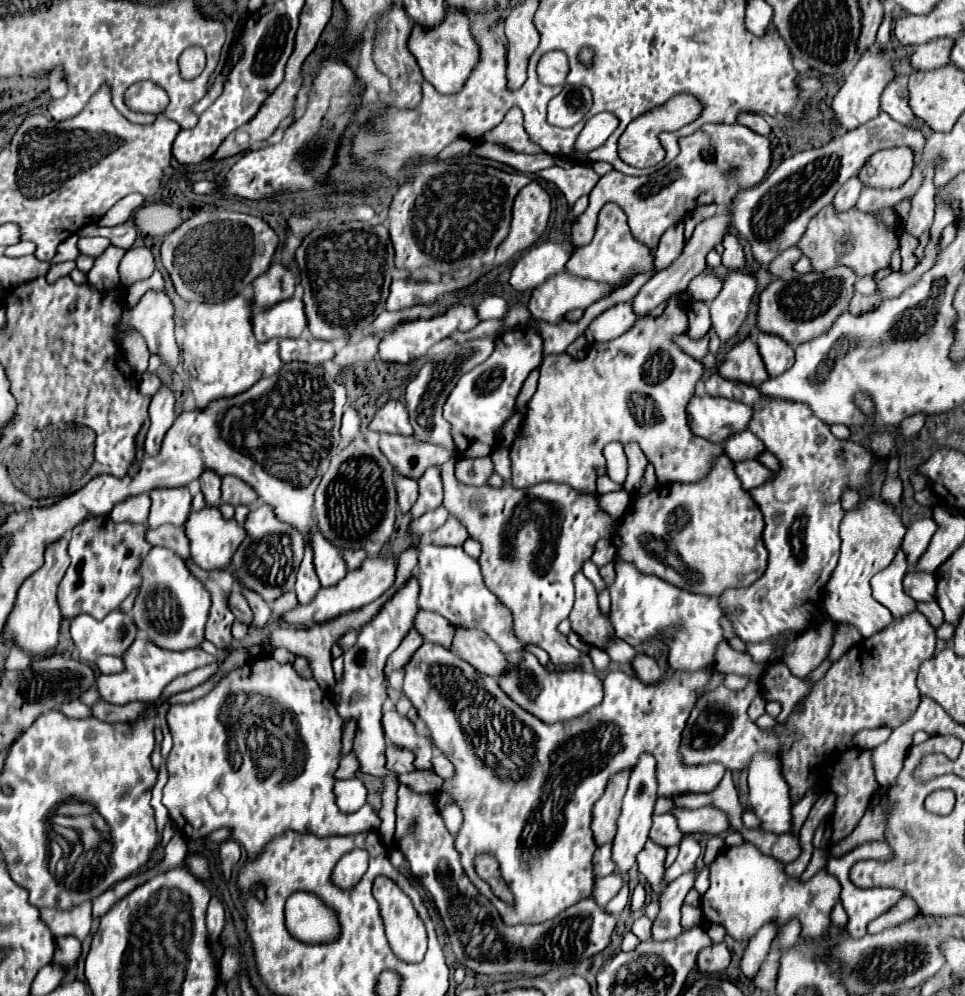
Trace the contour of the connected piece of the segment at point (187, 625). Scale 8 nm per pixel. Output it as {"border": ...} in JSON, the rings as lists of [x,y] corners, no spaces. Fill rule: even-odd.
{"border":[[[153,548],[141,564],[143,584],[133,606],[133,618],[141,632],[157,646],[167,650],[195,648],[205,640],[211,596],[207,588],[185,566],[185,562],[167,548]]]}

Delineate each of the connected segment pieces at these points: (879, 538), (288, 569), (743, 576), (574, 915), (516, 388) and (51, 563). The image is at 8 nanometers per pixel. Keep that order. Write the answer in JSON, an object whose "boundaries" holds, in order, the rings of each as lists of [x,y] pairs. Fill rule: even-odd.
{"boundaries":[[[[867,498],[861,500],[857,510],[845,514],[845,520],[841,522],[841,558],[833,572],[835,578],[829,582],[827,598],[821,604],[825,616],[855,626],[863,638],[871,638],[893,620],[893,614],[871,596],[869,584],[875,574],[891,564],[906,533],[897,510],[884,503],[879,498]]],[[[267,504],[251,510],[243,522],[243,528],[247,536],[231,558],[233,576],[243,588],[257,592],[267,602],[273,602],[281,594],[293,590],[295,574],[303,560],[303,548],[305,548],[303,536],[293,526],[281,524],[273,516],[273,508],[267,508]],[[265,536],[271,536],[271,538],[265,538]]],[[[725,454],[717,458],[717,464],[713,466],[713,472],[709,472],[709,476],[705,480],[701,480],[697,484],[665,484],[665,486],[653,488],[649,494],[645,494],[639,500],[635,500],[635,504],[629,506],[627,514],[621,520],[619,536],[615,538],[615,546],[617,546],[617,552],[621,552],[621,556],[625,556],[625,560],[629,560],[637,568],[641,568],[641,572],[649,572],[653,576],[659,576],[659,578],[663,578],[663,580],[679,586],[679,588],[685,588],[689,592],[707,594],[707,596],[715,596],[715,598],[719,598],[727,588],[745,588],[745,586],[751,586],[765,572],[765,568],[767,568],[767,548],[763,544],[763,516],[761,516],[761,510],[753,502],[751,494],[741,488],[741,482],[739,482],[739,478],[735,474],[733,460]]],[[[399,786],[395,814],[395,844],[405,854],[411,872],[431,892],[433,902],[445,922],[453,952],[469,970],[477,974],[541,976],[565,964],[575,966],[579,960],[599,954],[609,946],[615,930],[615,916],[597,906],[593,898],[585,898],[541,924],[519,924],[515,928],[505,926],[491,902],[479,894],[479,890],[465,876],[453,848],[453,836],[449,836],[439,810],[433,806],[433,796],[417,794],[407,786]],[[413,820],[419,822],[415,832],[411,832]]],[[[535,328],[511,330],[497,338],[493,354],[471,372],[459,378],[445,400],[443,418],[451,424],[451,434],[461,456],[485,456],[495,448],[497,432],[515,412],[515,400],[531,370],[541,364],[543,340]]],[[[59,538],[45,548],[45,564],[39,570],[35,570],[31,576],[27,576],[25,582],[21,584],[17,600],[15,600],[15,608],[9,614],[5,634],[9,636],[11,644],[23,648],[25,652],[29,652],[33,656],[43,656],[57,646],[59,626],[61,626],[61,612],[59,612],[59,602],[57,602],[57,584],[59,584],[61,576],[65,574],[65,568],[69,568],[67,540]]]]}

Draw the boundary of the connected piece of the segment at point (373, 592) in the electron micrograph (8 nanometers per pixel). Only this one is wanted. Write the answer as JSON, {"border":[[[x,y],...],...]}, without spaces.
{"border":[[[375,558],[375,560],[365,560],[365,564],[359,570],[349,572],[339,584],[329,586],[329,588],[319,588],[315,598],[309,604],[297,604],[293,610],[283,612],[281,620],[293,626],[307,626],[311,622],[329,622],[345,612],[353,612],[363,608],[365,604],[377,600],[383,592],[387,592],[393,586],[395,580],[395,568],[397,560],[395,558]]]}

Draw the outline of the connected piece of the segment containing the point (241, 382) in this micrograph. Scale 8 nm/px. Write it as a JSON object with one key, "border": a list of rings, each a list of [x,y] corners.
{"border":[[[235,296],[231,300],[219,302],[219,304],[199,304],[191,320],[187,320],[185,330],[187,338],[183,344],[183,370],[189,374],[189,388],[197,400],[197,408],[207,408],[209,402],[219,398],[237,396],[245,390],[249,390],[257,380],[269,378],[281,370],[281,358],[277,356],[277,344],[261,344],[255,340],[249,316],[253,314],[251,304],[243,296]]]}

